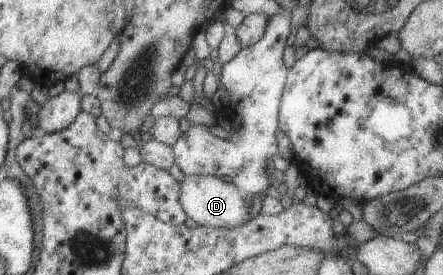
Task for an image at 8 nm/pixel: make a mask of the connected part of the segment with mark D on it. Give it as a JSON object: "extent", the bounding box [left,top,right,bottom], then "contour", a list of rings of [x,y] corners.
{"extent":[178,175,249,229],"contour":[[[184,175],[179,182],[178,203],[186,217],[197,225],[232,229],[249,220],[248,206],[238,190],[227,180],[209,175]]]}

